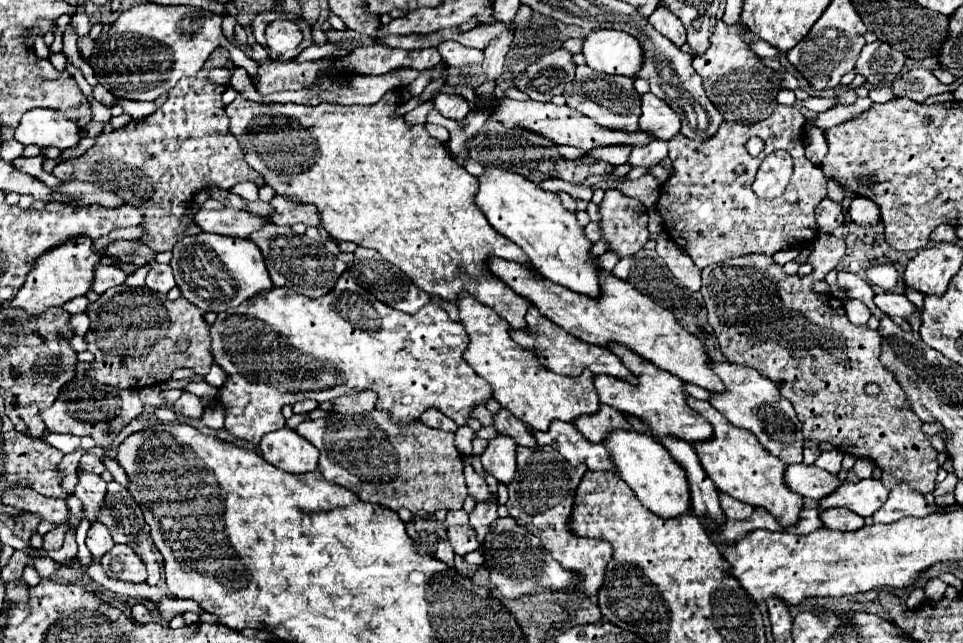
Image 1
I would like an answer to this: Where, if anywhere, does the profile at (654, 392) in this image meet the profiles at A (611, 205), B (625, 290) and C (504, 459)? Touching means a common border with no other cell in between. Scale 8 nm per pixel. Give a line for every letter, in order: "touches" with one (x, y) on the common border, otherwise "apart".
A: apart
B: touches (646, 359)
C: apart

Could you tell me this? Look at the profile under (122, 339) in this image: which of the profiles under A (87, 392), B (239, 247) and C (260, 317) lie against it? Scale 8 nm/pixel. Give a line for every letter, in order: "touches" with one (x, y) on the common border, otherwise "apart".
A: touches (110, 384)
B: touches (193, 303)
C: touches (210, 343)

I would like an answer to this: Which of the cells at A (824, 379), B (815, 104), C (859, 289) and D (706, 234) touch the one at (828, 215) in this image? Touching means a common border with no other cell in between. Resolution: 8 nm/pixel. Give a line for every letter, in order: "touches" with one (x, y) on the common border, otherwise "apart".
A: touches (826, 233)
B: apart
C: apart
D: touches (814, 214)

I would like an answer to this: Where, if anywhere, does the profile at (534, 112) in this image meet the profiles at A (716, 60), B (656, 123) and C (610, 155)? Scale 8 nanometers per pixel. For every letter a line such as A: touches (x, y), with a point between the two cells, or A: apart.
A: apart
B: touches (646, 133)
C: touches (609, 145)

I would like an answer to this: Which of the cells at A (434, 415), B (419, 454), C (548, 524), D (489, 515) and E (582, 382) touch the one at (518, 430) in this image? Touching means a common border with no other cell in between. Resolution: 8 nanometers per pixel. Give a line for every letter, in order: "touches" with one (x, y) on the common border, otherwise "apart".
A: apart
B: apart
C: touches (526, 445)
D: apart
E: touches (516, 417)

